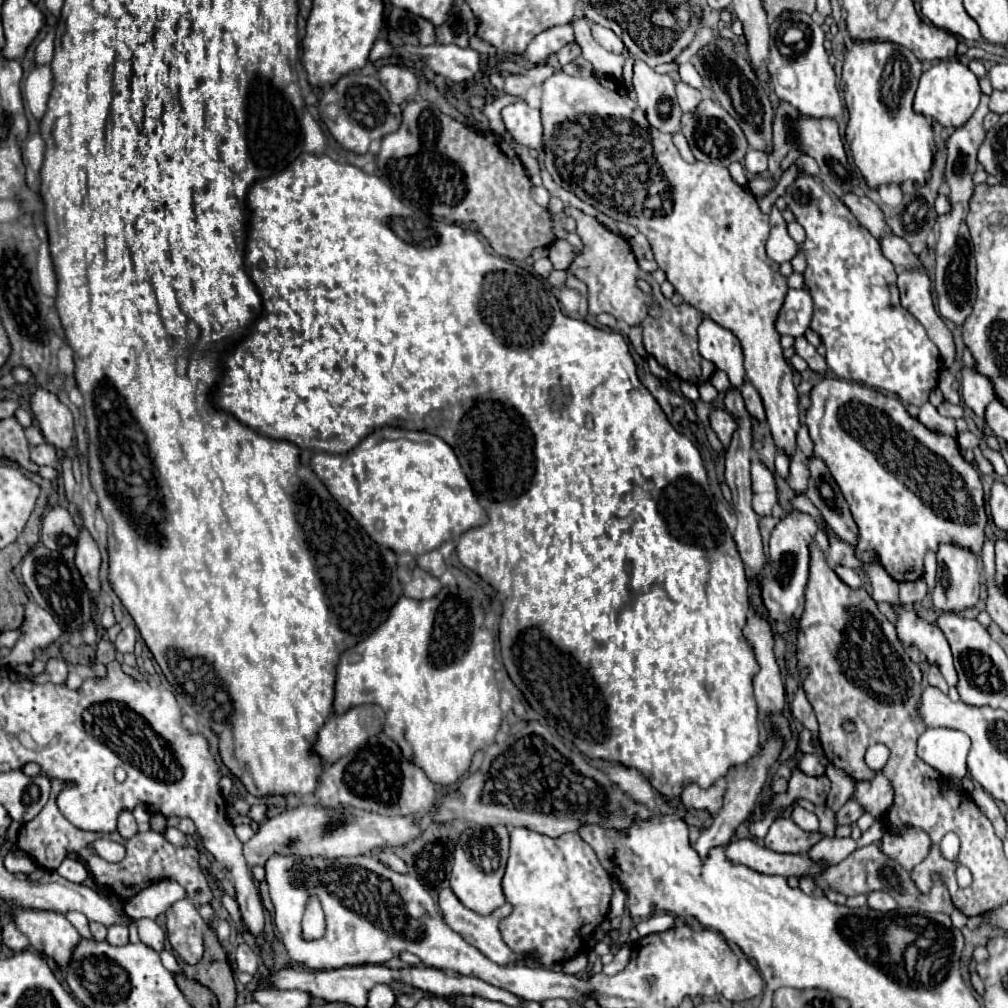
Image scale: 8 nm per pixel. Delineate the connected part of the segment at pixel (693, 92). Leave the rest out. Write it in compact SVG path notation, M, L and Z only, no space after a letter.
M676 82L676 96L678 96L678 104L682 108L682 112L688 112L688 110L694 110L700 100L702 100L702 92L688 86L686 82Z

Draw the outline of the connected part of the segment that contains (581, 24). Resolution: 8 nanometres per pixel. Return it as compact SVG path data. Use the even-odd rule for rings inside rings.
M574 18L572 28L574 28L576 42L582 48L582 56L594 66L596 74L604 78L612 78L612 80L622 80L624 56L612 54L604 50L600 44L596 44L590 34L590 22L586 18Z

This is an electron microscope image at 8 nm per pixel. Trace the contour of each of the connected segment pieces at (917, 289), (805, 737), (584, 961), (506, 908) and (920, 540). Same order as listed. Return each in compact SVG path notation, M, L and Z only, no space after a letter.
M902 272L898 276L898 290L902 306L916 316L916 320L926 328L928 338L938 346L942 364L950 368L956 362L956 346L954 336L946 328L944 320L940 318L934 298L932 298L932 284L928 274L924 272Z
M804 728L804 730L800 732L800 736L798 736L798 748L800 748L800 752L802 752L802 754L812 754L812 752L814 752L810 730L806 730L806 728Z
M578 954L576 958L564 962L564 968L562 968L562 970L568 972L568 974L580 974L580 972L586 970L586 966L588 966L588 958L586 958L586 954Z
M450 888L440 890L438 893L438 904L444 922L446 922L454 932L458 932L460 936L464 936L464 940L466 940L468 944L476 946L476 948L478 948L486 958L490 958L492 962L502 964L502 966L520 960L520 958L518 958L518 956L516 956L516 954L514 954L506 944L504 944L504 940L502 940L502 936L500 936L500 930L498 930L498 922L500 922L502 918L506 918L506 916L512 912L512 906L510 906L510 904L504 904L504 906L496 908L492 914L482 916L482 914L476 914L476 912L468 910L468 908L466 908L458 898L456 898L456 894L454 894Z
M824 378L820 380L812 392L810 392L810 400L812 400L812 406L810 410L806 412L806 426L810 430L810 438L814 442L814 454L818 458L824 458L824 462L828 464L836 484L840 486L848 506L850 506L850 512L854 516L854 522L858 526L858 544L856 544L856 554L862 554L862 552L876 552L876 558L878 562L886 568L886 572L896 580L896 582L902 582L902 580L918 580L924 576L924 556L928 550L936 552L940 544L956 544L976 556L980 556L980 550L982 550L982 544L984 544L984 528L988 524L988 516L986 516L986 510L984 510L984 496L982 496L982 482L980 482L980 472L964 460L964 456L960 454L960 446L958 446L958 440L952 438L952 436L946 436L946 434L940 434L940 432L932 432L928 430L922 422L918 422L916 418L912 418L906 408L902 406L902 402L898 398L888 398L888 396L882 396L882 392L874 390L874 388L868 388L868 386L862 386L862 384L856 384L856 382L848 382L848 380L840 380L840 378Z

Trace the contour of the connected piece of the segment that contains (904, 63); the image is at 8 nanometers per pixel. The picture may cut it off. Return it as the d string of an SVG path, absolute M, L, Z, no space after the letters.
M852 42L844 54L840 87L848 108L846 142L868 186L878 188L880 184L902 184L904 180L924 184L928 178L934 156L932 124L924 114L912 110L920 74L920 60L892 42Z

